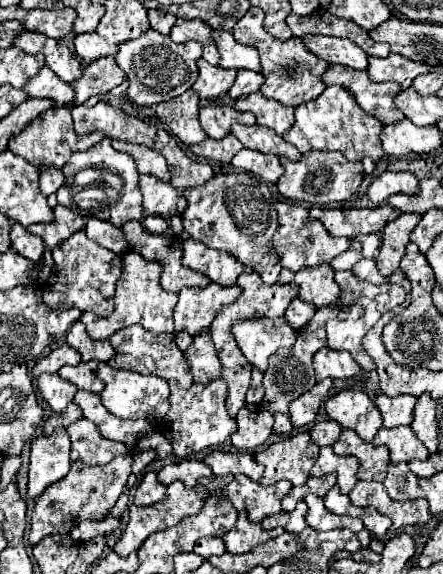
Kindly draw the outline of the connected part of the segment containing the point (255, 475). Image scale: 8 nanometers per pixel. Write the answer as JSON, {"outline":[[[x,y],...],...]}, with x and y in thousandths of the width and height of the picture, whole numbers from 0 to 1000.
{"outline":[[[479,786],[460,796],[460,807],[483,821],[483,828],[555,828],[569,838],[582,838],[596,824],[596,814],[573,803],[569,789],[555,786],[528,786],[528,789],[506,789],[506,786]]]}

